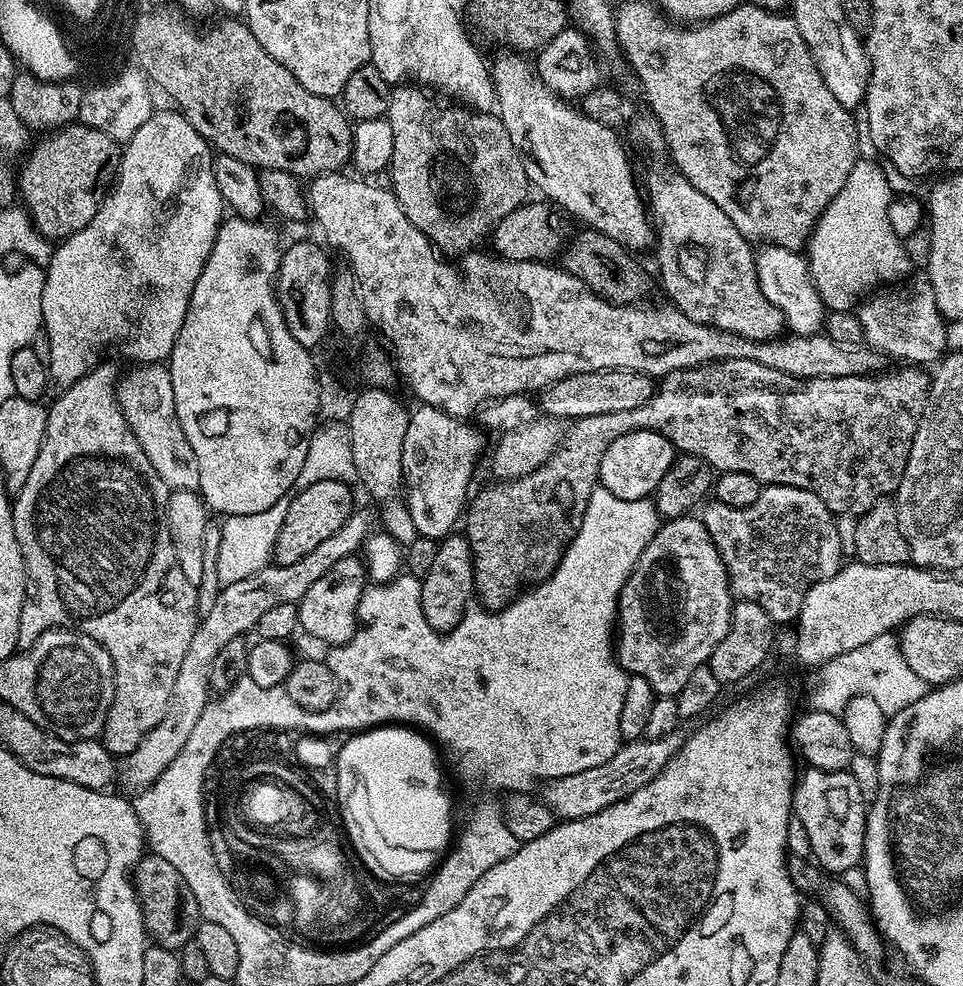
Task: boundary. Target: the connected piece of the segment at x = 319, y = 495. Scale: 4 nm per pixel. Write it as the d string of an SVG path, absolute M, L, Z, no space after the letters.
M320 481L307 487L306 490L295 493L273 548L272 554L275 563L302 562L302 558L306 558L306 554L310 554L310 550L314 550L322 542L326 542L326 538L330 538L330 534L342 530L342 526L352 517L354 511L350 489L352 488L342 481Z

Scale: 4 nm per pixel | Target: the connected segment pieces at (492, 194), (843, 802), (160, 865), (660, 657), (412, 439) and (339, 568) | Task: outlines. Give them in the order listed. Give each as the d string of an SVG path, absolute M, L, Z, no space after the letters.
M420 86L392 88L387 115L394 134L390 191L402 206L402 214L406 214L412 225L422 230L441 253L463 253L475 249L483 236L484 239L491 237L493 228L502 222L502 218L526 203L530 181L524 169L524 158L514 142L510 142L510 134L506 134L506 126L499 115L477 112L459 102L445 102L427 94L432 95Z
M808 768L799 773L792 789L792 810L795 823L804 827L812 856L828 872L848 872L864 858L866 834L866 798L858 790L851 771L827 772Z
M155 854L141 856L134 869L134 887L140 899L140 909L144 915L147 935L153 945L178 950L184 944L191 944L196 939L196 931L201 922L200 907L190 894L190 886L166 862L166 858Z
M689 514L679 516L676 520L664 520L663 523L661 523L660 528L654 534L654 538L646 546L646 550L642 550L642 554L630 574L630 578L622 586L620 600L616 603L614 658L620 663L620 667L623 668L629 676L646 678L646 682L650 682L650 686L656 691L657 697L671 696L675 698L678 696L686 682L689 681L690 674L698 667L707 665L708 659L714 654L714 646L718 646L718 642L722 642L722 638L726 638L726 630L730 626L730 618L732 617L734 597L732 587L728 584L728 571L722 562L722 558L718 554L718 546L714 546L710 534L706 530L703 519L696 517L695 520L694 517L695 515Z
M416 408L411 411L402 446L404 500L418 535L438 542L455 531L465 511L474 466L486 444L485 433L474 426L466 429L463 419L448 416L440 408Z
M359 555L341 558L336 565L330 566L330 570L326 574L322 574L322 578L318 578L318 582L314 582L314 586L310 586L310 590L306 590L306 594L301 598L298 605L300 610L300 628L303 631L308 631L314 639L321 640L324 646L345 644L356 632L358 602L362 598L362 594L369 580L364 561Z

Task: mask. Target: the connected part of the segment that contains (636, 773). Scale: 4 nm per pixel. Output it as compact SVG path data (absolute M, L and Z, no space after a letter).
M679 731L666 734L653 740L641 738L621 743L620 749L602 766L590 766L590 770L579 771L578 774L566 774L557 780L547 781L543 785L542 799L553 817L561 821L590 818L590 814L598 814L598 810L606 810L606 806L614 806L614 802L622 802L634 790L642 790L646 782L650 782L674 758L681 746L682 736Z

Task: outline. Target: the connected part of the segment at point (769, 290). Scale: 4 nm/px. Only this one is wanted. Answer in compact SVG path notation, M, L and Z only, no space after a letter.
M766 244L755 253L755 258L758 286L762 286L762 294L766 294L770 306L776 306L784 315L787 331L793 336L817 335L825 327L826 309L809 279L805 257L795 248Z

